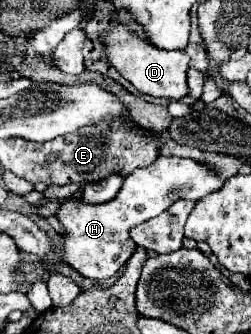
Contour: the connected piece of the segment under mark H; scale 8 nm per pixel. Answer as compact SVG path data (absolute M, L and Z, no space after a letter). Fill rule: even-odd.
M158 155L158 159L144 167L134 169L128 177L124 177L120 193L100 205L88 205L78 199L68 199L56 211L56 219L62 223L62 261L74 267L80 275L92 281L104 281L116 275L126 261L136 251L134 241L130 239L130 229L158 217L164 213L174 201L200 201L208 193L214 193L224 185L224 179L210 169L208 165L186 159L186 157L172 157L172 155Z

